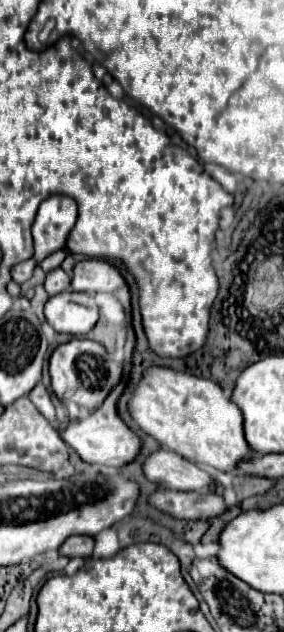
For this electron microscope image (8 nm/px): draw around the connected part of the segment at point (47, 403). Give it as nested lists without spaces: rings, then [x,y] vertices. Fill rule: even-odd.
[[[37,384],[31,392],[29,392],[29,400],[37,406],[37,410],[49,420],[49,422],[55,422],[57,416],[55,416],[55,406],[51,402],[51,396],[47,392],[47,388],[43,384]]]

